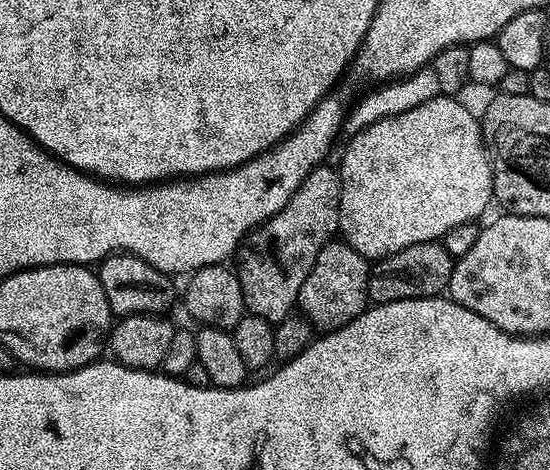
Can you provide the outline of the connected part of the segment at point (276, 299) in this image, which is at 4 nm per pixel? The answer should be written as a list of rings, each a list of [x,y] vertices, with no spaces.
[[[324,163],[309,171],[309,175],[305,175],[305,183],[297,187],[293,199],[289,199],[277,215],[256,225],[243,238],[237,250],[237,272],[247,313],[255,313],[272,323],[292,316],[299,304],[301,283],[305,283],[309,271],[313,271],[313,263],[317,263],[321,247],[328,245],[339,233],[341,179],[338,168],[331,166],[330,169],[329,166]]]

